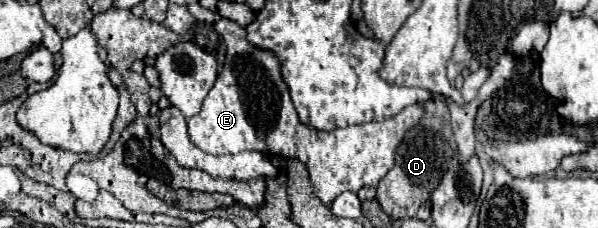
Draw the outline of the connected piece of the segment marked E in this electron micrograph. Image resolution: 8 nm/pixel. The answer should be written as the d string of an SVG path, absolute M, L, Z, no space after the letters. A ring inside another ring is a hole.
M221 18L219 22L215 22L215 30L223 36L223 40L227 44L227 58L225 58L223 72L219 74L215 86L209 90L209 94L203 100L201 112L187 120L189 138L197 148L201 148L207 154L237 154L243 150L257 150L257 152L279 154L285 158L299 158L309 170L313 192L327 206L345 190L357 192L363 186L377 186L379 180L393 168L395 148L401 142L401 136L405 136L405 132L409 128L413 128L413 124L417 124L417 120L421 120L419 104L407 106L399 114L395 114L387 120L381 120L381 122L357 124L357 126L337 128L331 132L321 132L321 130L309 128L309 126L301 124L297 118L293 102L289 100L289 90L285 88L285 82L281 80L281 66L277 64L277 56L273 56L273 52L261 52L259 48L253 48L245 40L245 28L241 28L233 20Z

